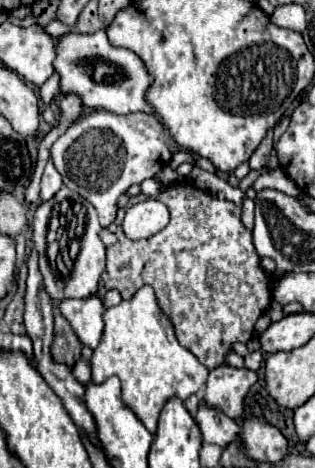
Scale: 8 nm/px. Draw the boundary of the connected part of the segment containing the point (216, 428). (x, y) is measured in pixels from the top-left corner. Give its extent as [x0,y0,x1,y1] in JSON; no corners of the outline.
[194,403,240,447]

